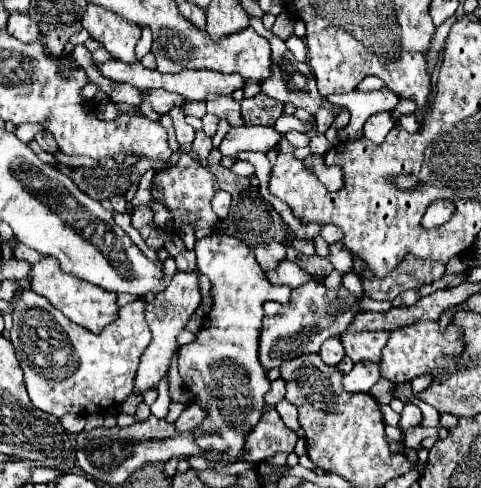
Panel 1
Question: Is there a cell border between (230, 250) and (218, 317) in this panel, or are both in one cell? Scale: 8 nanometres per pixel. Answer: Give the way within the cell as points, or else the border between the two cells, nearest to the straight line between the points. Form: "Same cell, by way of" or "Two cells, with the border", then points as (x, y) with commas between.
Same cell, by way of (226, 284)

